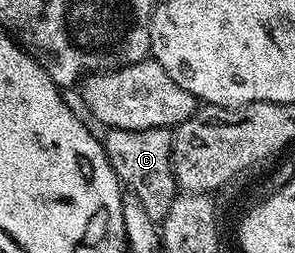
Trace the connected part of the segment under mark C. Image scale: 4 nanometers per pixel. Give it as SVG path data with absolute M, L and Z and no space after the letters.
M169 127L156 129L110 129L102 139L108 161L125 190L140 197L140 205L155 221L168 217L172 201L178 198L180 188L174 180L174 131Z

